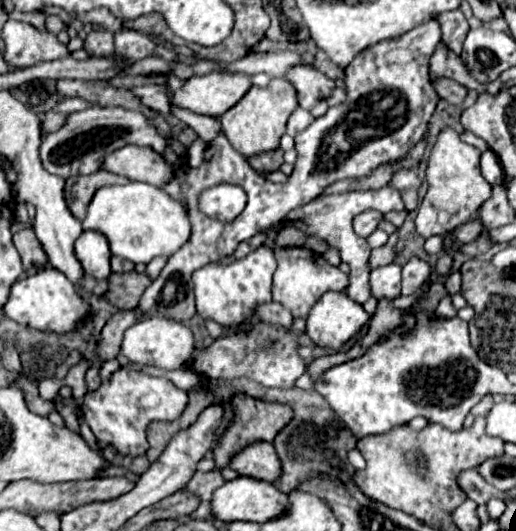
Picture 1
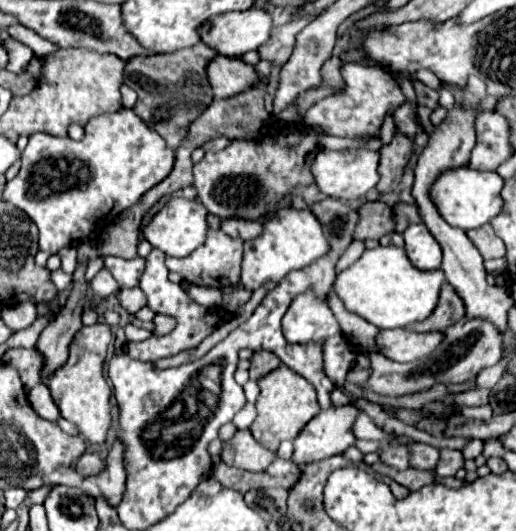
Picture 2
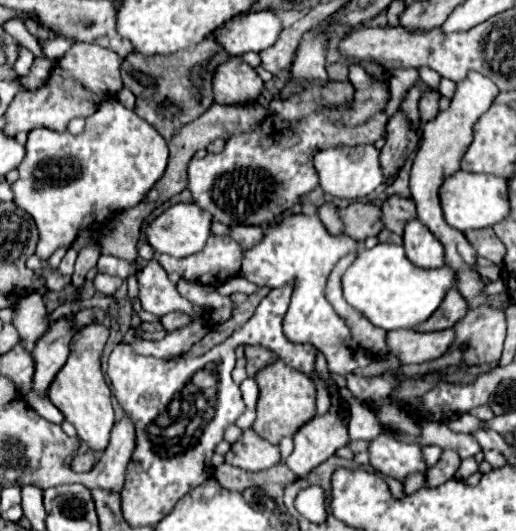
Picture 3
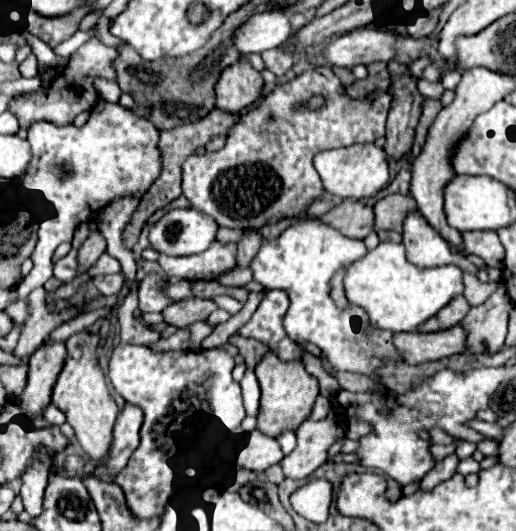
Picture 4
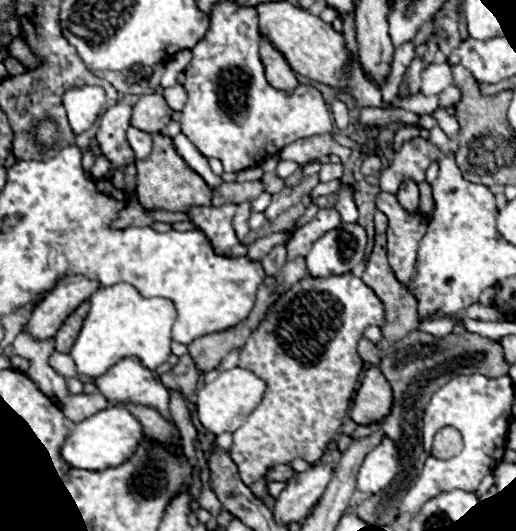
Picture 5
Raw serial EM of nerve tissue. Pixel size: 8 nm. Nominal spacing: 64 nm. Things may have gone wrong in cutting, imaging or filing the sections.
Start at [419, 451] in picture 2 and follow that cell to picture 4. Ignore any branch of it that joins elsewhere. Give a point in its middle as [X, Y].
[438, 452]

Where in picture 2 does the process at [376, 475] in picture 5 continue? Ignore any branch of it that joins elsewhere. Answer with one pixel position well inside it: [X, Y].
[232, 34]

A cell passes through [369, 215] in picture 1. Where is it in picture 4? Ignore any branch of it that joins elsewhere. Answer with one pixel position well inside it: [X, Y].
[182, 315]

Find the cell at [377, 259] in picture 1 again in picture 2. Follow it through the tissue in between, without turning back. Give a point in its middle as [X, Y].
[132, 299]

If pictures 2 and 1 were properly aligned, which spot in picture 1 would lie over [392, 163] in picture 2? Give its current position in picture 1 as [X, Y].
[109, 344]

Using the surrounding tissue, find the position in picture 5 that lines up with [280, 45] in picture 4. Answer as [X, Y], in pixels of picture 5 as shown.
[363, 461]

